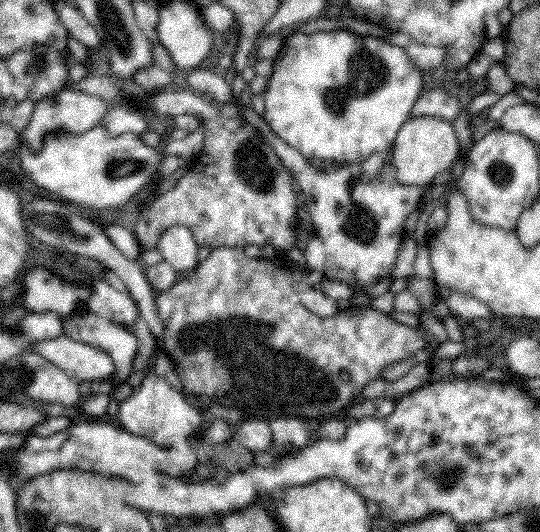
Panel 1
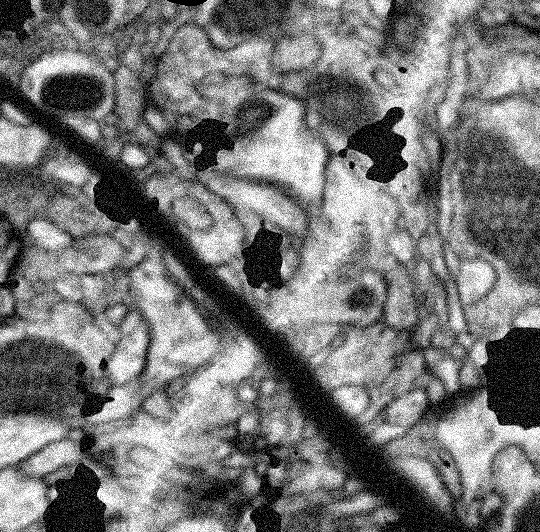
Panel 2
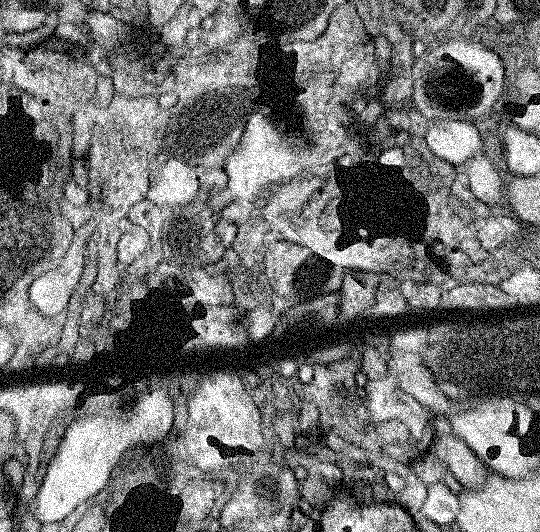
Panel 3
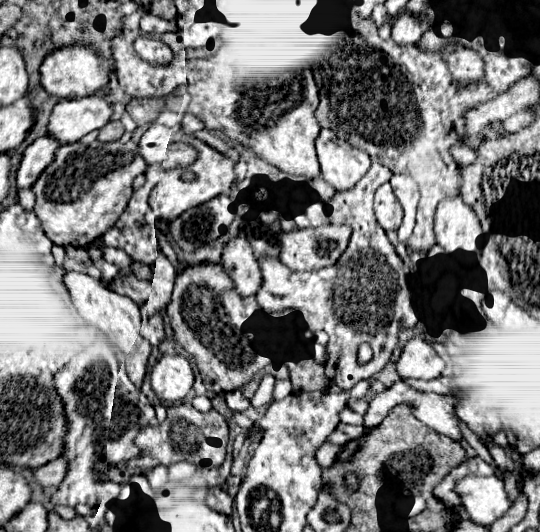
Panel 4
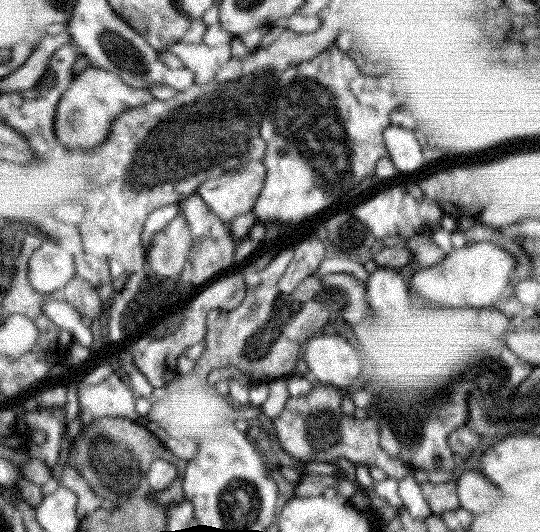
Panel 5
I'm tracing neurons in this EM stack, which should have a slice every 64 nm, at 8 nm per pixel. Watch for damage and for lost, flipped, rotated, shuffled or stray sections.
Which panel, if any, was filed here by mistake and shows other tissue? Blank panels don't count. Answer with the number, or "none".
1

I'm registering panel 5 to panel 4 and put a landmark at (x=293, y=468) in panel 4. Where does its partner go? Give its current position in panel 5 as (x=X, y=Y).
(x=208, y=458)

